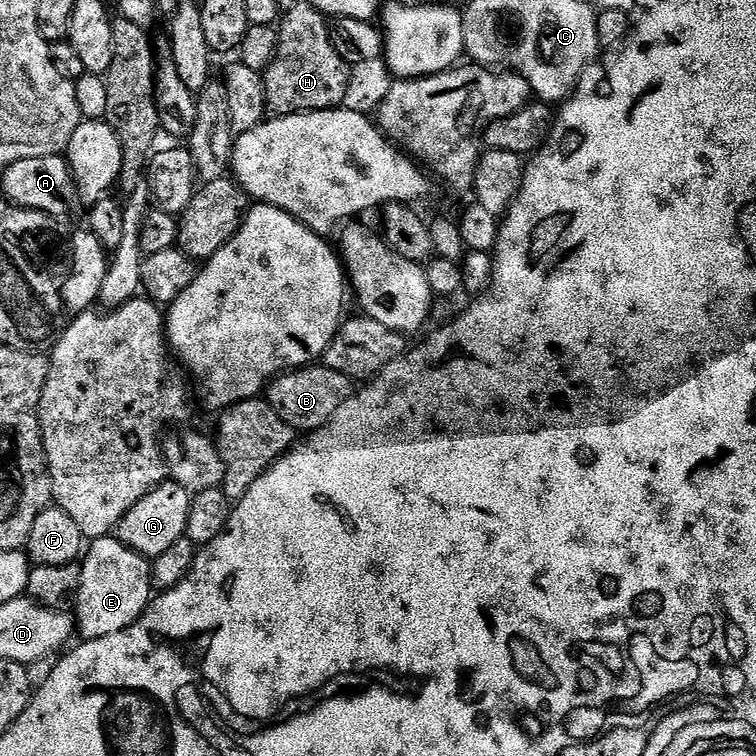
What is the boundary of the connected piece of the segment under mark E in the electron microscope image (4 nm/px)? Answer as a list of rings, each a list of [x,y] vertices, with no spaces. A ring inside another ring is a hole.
[[[115,535],[100,536],[87,545],[82,556],[82,563],[78,568],[78,583],[74,593],[74,605],[76,604],[76,616],[74,615],[74,628],[81,632],[84,640],[102,638],[106,634],[120,632],[139,620],[144,609],[150,603],[150,564],[145,557],[125,547]]]

